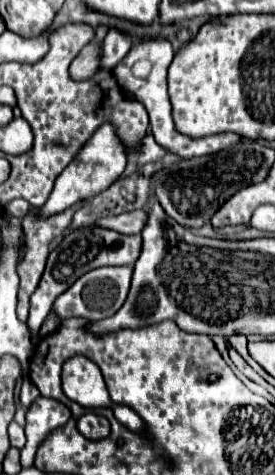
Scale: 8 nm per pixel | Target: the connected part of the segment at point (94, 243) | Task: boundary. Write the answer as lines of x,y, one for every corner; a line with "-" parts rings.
79,227
79,229
73,229
71,233
67,233
59,241
59,245
55,249
51,249
41,283
39,283
37,291
31,295
31,311
29,311
29,321
27,321
31,335
39,333
39,327
41,327
43,319
47,317
47,313
51,311
53,301
65,289
69,289
85,271
91,271
101,265
133,265
137,261
139,253
141,253
141,235
135,235
135,237
119,235
115,231
101,229
101,227

